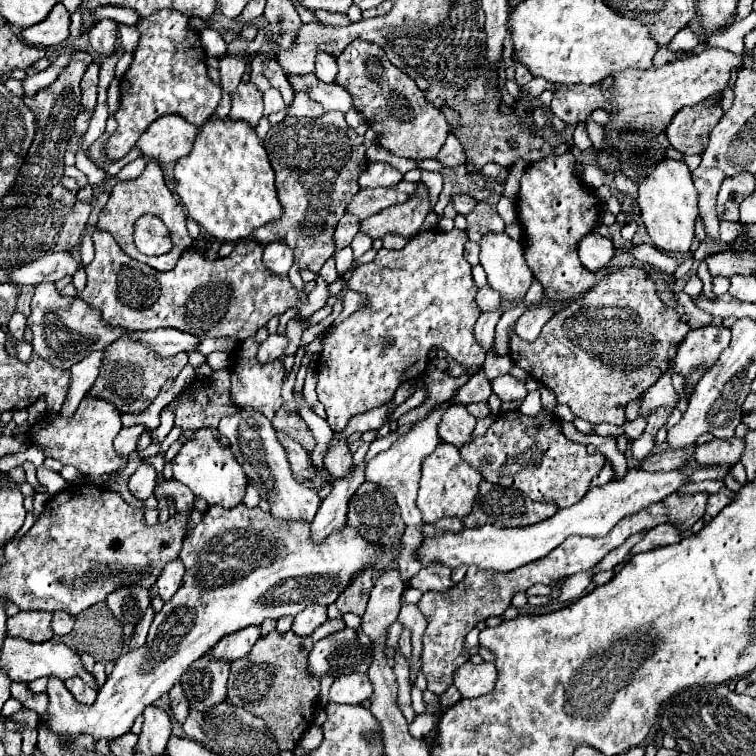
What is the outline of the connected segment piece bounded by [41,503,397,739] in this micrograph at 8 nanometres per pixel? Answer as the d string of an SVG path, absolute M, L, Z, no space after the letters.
M239 503L237 507L231 507L231 509L225 509L225 507L221 507L221 505L209 505L209 509L207 509L203 521L201 521L201 523L185 537L185 541L183 541L183 547L181 547L181 553L179 553L179 561L185 565L183 583L181 583L179 591L173 595L173 599L171 599L169 603L165 603L163 609L161 609L159 613L155 613L155 619L153 619L153 623L151 623L151 627L149 627L149 635L147 635L145 647L143 647L143 649L135 649L135 651L131 651L131 653L125 653L125 655L115 663L115 669L113 669L113 673L109 675L109 681L99 689L99 697L97 697L97 701L95 701L91 707L81 705L81 703L69 693L69 689L65 689L65 683L63 683L61 679L49 677L49 683L47 683L49 709L47 709L47 713L41 717L41 723L45 723L47 727L51 727L53 731L71 733L71 735L91 733L95 739L115 739L115 737L121 737L123 733L127 733L127 731L131 729L133 721L145 711L145 707L151 705L153 701L157 701L161 695L169 693L173 685L181 683L181 675L189 669L189 665L191 665L193 661L197 661L197 657L203 657L205 653L209 653L209 651L213 649L213 645L215 645L217 641L221 641L221 637L227 637L229 633L235 633L235 631L239 631L239 629L245 629L245 627L249 627L249 625L261 625L265 619L279 619L279 617L283 617L283 615L295 617L295 615L301 613L305 607L315 605L315 603L327 607L327 605L335 603L335 599L337 599L337 597L341 595L341 591L349 585L351 577L353 577L357 571L361 571L361 569L365 569L365 567L375 567L375 569L379 569L379 571L381 571L381 569L389 569L389 563L395 561L395 559L397 559L397 551L387 553L387 551L383 551L381 547L371 545L371 543L365 541L361 535L357 535L353 529L349 529L347 525L345 525L341 531L335 531L333 535L329 535L327 541L323 541L321 545L313 545L313 543L309 541L309 523L281 523L281 521L273 519L269 513L263 513L259 507L249 509L249 507L245 507L243 503Z

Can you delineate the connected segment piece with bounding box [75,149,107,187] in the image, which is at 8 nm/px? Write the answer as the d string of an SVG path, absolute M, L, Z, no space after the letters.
M83 149L77 153L77 165L75 167L79 167L79 171L83 171L87 175L91 187L99 187L105 181L105 177L107 177L107 173L101 167L97 167L95 163L91 163L87 159L87 155L83 153Z

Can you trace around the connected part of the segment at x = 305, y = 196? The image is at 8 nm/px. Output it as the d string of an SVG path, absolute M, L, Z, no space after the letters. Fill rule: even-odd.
M327 111L321 117L285 117L279 125L273 125L265 137L265 149L269 155L269 161L273 165L273 171L277 175L277 193L279 201L283 205L283 217L263 225L261 229L253 231L253 239L261 245L269 245L273 241L283 241L293 249L295 263L301 269L321 269L321 265L335 253L333 247L333 229L337 221L343 217L347 203L351 197L359 191L359 175L367 167L365 157L365 137L359 135L355 129L351 129L345 121L345 115L339 111Z

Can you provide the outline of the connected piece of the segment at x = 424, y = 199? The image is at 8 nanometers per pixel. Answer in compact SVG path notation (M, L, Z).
M419 183L421 189L417 189L417 197L409 197L409 201L401 205L393 205L361 223L361 231L367 233L371 239L381 239L385 233L399 233L403 237L413 237L425 217L433 211L433 203L429 199L429 189Z

